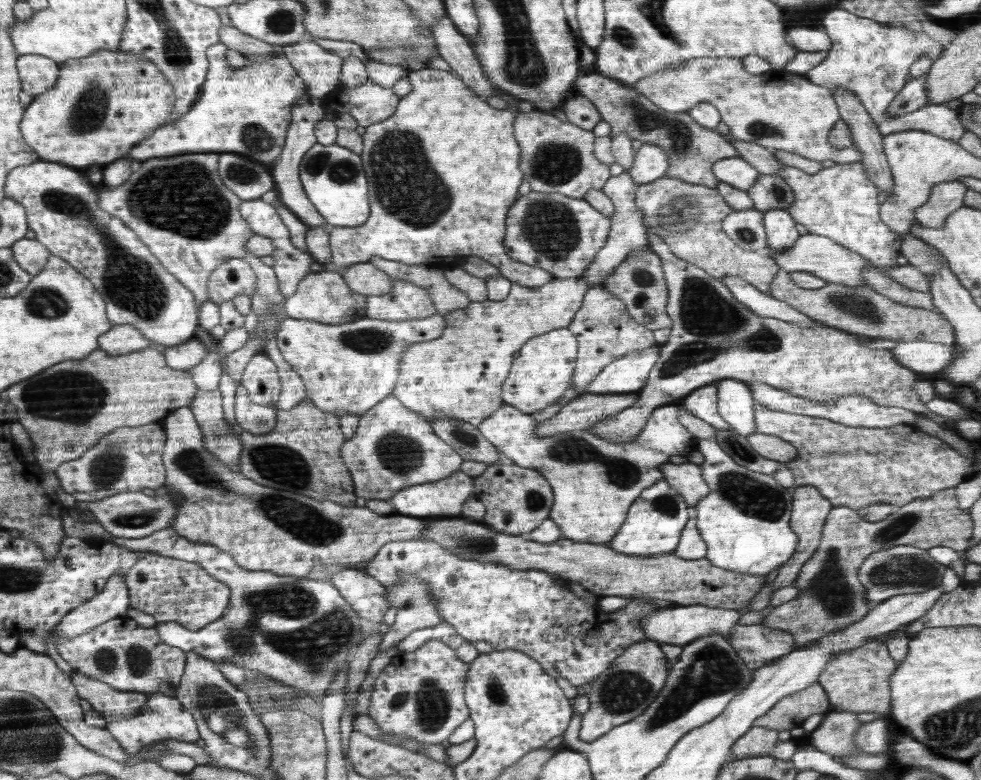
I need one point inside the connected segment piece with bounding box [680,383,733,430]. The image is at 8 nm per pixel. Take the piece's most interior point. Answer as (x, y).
(702, 402)

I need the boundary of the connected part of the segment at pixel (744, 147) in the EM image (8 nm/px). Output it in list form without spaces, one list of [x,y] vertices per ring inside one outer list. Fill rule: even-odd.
[[[730,137],[729,141],[737,150],[737,156],[751,164],[760,175],[779,175],[781,163],[776,159],[773,150],[767,149],[765,146],[746,142],[736,137]]]

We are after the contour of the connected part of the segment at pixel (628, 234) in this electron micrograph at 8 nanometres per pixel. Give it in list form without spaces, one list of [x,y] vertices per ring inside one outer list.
[[[624,171],[618,176],[610,176],[602,187],[601,191],[610,198],[610,201],[614,206],[614,215],[610,217],[610,236],[608,236],[605,246],[598,251],[596,256],[594,256],[592,264],[588,266],[582,277],[591,285],[601,285],[608,277],[608,272],[612,274],[612,270],[621,263],[624,263],[626,257],[633,250],[648,248],[648,236],[646,236],[646,228],[648,227],[644,222],[642,212],[636,208],[635,203],[635,190],[637,189],[637,185],[638,183],[630,176],[630,173]]]

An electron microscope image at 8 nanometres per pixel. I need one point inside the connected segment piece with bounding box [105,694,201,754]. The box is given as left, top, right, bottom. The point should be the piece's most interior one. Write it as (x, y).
(163, 717)

